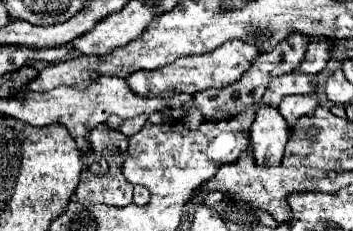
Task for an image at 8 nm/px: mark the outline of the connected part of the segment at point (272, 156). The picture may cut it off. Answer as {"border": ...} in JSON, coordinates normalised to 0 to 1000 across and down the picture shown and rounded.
{"border":[[[737,468],[714,537],[720,701],[731,719],[793,719],[805,632],[816,615],[816,554],[782,468]]]}

